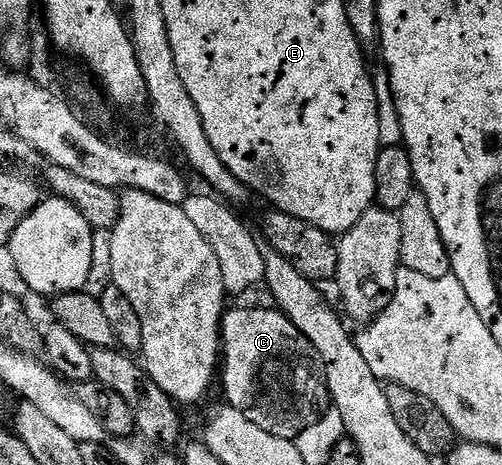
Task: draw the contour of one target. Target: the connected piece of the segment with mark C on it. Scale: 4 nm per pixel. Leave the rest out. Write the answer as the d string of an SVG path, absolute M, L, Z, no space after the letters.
M276 308L270 310L233 310L226 309L225 317L221 319L221 352L219 355L219 386L225 389L224 401L235 407L239 412L243 412L243 416L247 416L247 420L253 421L258 428L263 428L263 432L271 432L271 436L283 436L284 438L296 439L307 428L311 428L311 424L315 424L319 419L324 418L331 410L331 399L329 389L325 383L325 372L321 368L321 361L317 358L317 353L312 344L307 340L307 336L303 336L303 332L299 332L299 328L295 328L295 324L291 324L291 320L286 314L282 314Z

